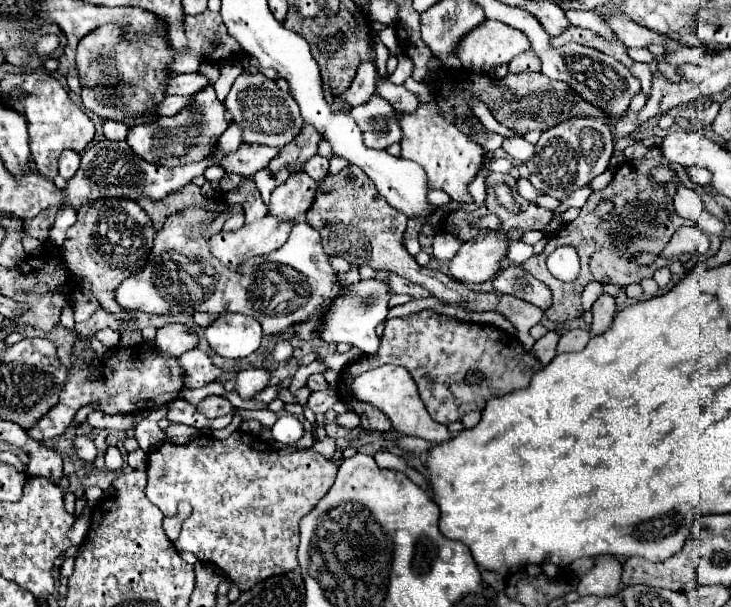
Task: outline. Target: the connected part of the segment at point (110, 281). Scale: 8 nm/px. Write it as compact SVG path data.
M122 197L82 205L82 209L78 211L78 221L68 229L66 241L62 245L66 267L90 287L102 309L106 309L110 315L118 319L122 335L120 347L134 347L144 339L142 331L134 327L132 311L116 303L114 291L126 277L140 273L146 267L152 249L152 239L154 227L150 217L138 207L136 201L128 201Z

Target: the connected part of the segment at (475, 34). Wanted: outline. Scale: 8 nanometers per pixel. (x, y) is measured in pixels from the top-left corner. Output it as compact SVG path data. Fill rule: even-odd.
M486 19L480 29L472 29L472 33L460 41L460 61L474 73L488 73L492 67L508 63L528 49L530 41L522 31Z

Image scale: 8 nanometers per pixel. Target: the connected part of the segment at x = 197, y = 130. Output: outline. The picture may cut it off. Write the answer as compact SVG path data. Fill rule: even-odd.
M212 85L194 95L194 103L188 105L174 117L160 117L152 125L138 125L128 131L126 143L132 151L148 163L158 163L164 167L186 165L192 161L202 161L210 151L218 137L228 129L228 121L224 119L226 107L216 99Z

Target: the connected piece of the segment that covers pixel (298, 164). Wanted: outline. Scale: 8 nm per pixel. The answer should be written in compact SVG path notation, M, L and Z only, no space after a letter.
M304 123L300 137L296 137L296 141L292 141L292 145L284 145L284 149L280 149L280 153L270 161L268 169L274 173L282 167L292 167L294 171L300 171L304 167L304 161L318 153L320 141L322 141L320 133L316 133L316 129L312 129L312 125Z

